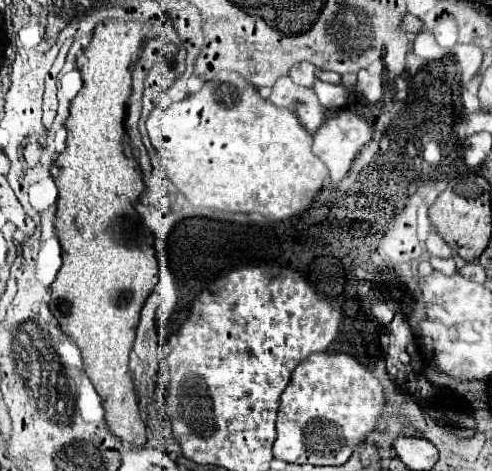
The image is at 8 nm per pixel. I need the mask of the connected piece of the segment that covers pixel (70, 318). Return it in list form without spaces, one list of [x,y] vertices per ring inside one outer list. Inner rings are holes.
[[[108,19],[94,29],[90,45],[76,59],[84,85],[72,99],[70,117],[64,123],[68,131],[66,149],[50,167],[58,187],[56,233],[62,247],[62,267],[50,287],[50,313],[78,345],[86,375],[102,397],[110,433],[132,447],[146,443],[146,425],[140,417],[128,355],[140,309],[156,285],[158,259],[150,233],[144,241],[136,239],[136,245],[126,245],[122,239],[114,241],[108,227],[116,215],[134,215],[134,205],[144,191],[140,165],[126,143],[124,131],[126,101],[132,93],[130,67],[144,39],[146,29],[140,21]]]

